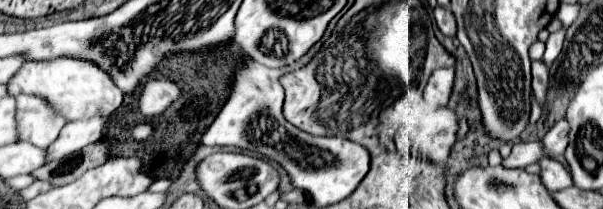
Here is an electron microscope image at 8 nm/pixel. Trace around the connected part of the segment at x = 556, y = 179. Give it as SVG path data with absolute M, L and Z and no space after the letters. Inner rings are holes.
M540 159L538 161L540 167L542 167L542 181L546 185L546 189L550 193L556 193L556 191L562 191L566 187L572 185L572 177L570 173L566 171L566 167L560 163L560 161L554 161L554 159Z

